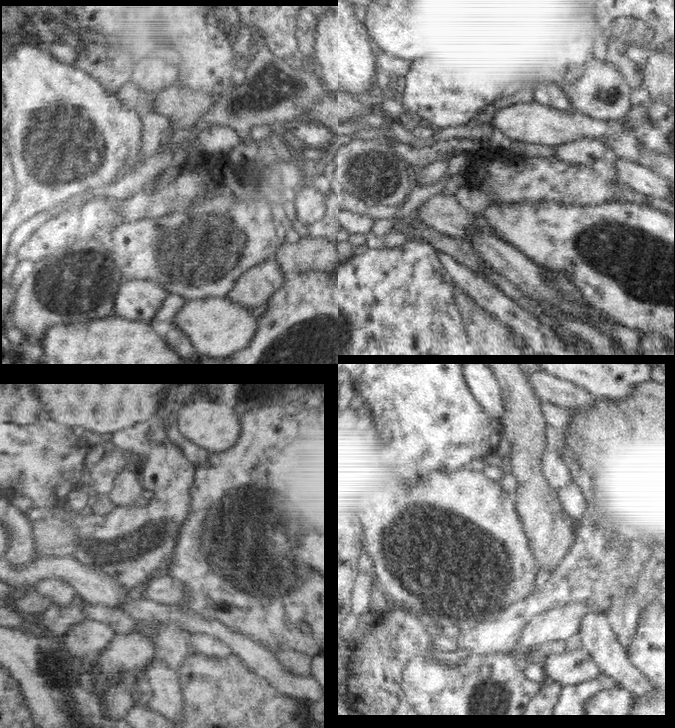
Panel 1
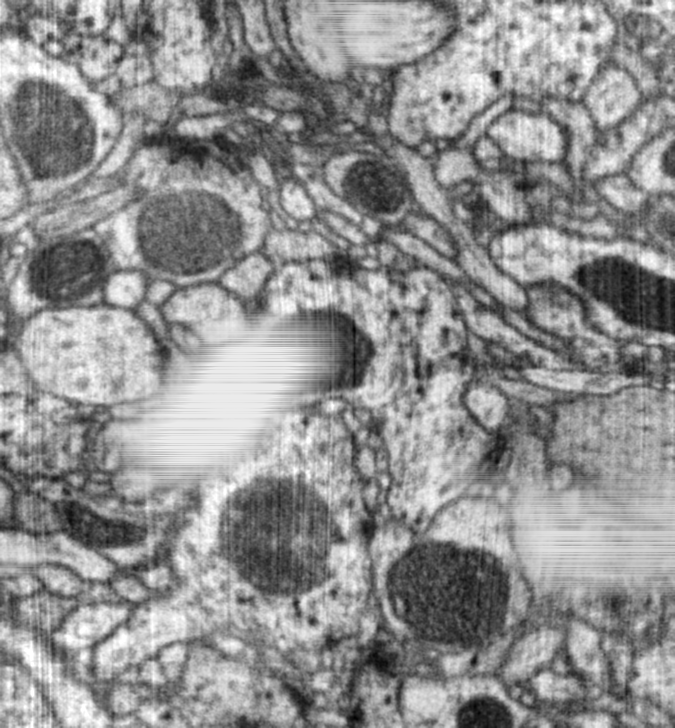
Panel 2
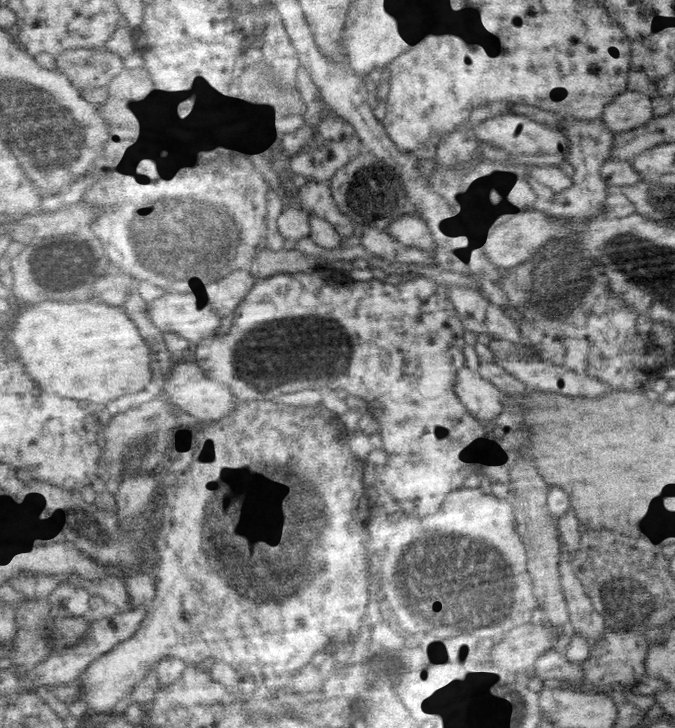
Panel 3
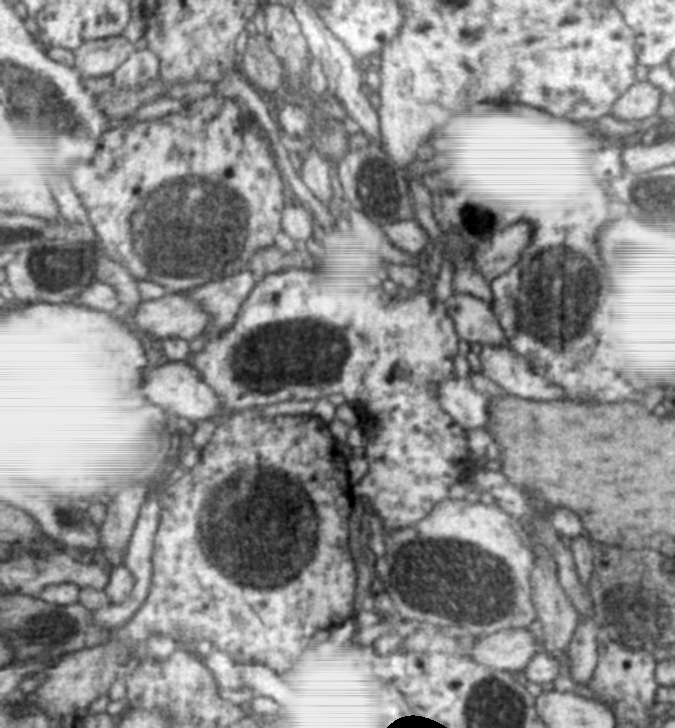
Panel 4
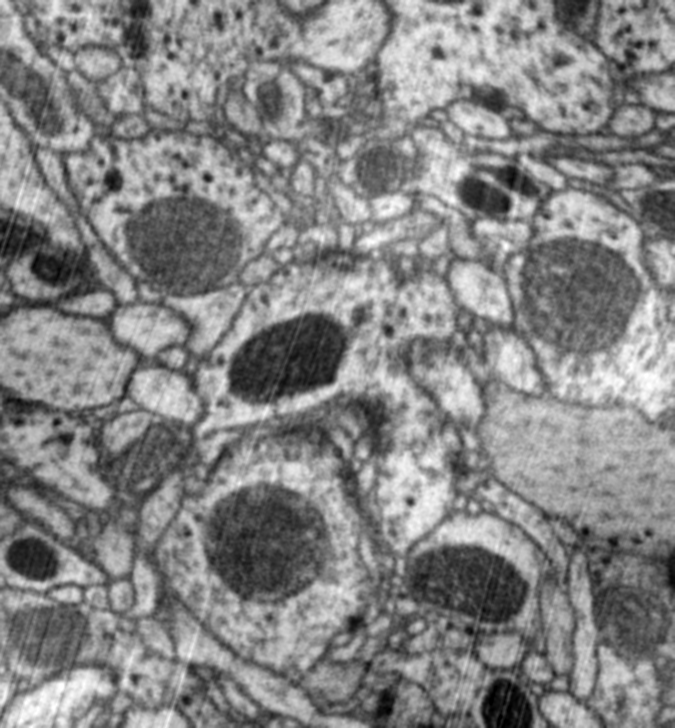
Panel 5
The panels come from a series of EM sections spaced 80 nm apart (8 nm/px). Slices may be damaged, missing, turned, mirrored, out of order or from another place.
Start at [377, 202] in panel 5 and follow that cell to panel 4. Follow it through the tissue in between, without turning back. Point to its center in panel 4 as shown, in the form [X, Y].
[412, 238]

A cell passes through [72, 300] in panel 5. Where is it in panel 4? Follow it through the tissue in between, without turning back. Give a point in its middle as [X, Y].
[98, 297]

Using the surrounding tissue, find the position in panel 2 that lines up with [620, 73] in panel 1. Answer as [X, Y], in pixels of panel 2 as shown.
[629, 69]

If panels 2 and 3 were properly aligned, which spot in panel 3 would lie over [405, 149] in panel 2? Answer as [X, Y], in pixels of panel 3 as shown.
[403, 148]

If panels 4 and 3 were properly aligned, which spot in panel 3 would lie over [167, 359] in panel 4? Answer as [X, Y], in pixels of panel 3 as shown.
[163, 355]

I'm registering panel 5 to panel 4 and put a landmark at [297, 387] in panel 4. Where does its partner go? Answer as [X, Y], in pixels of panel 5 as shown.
[301, 394]

